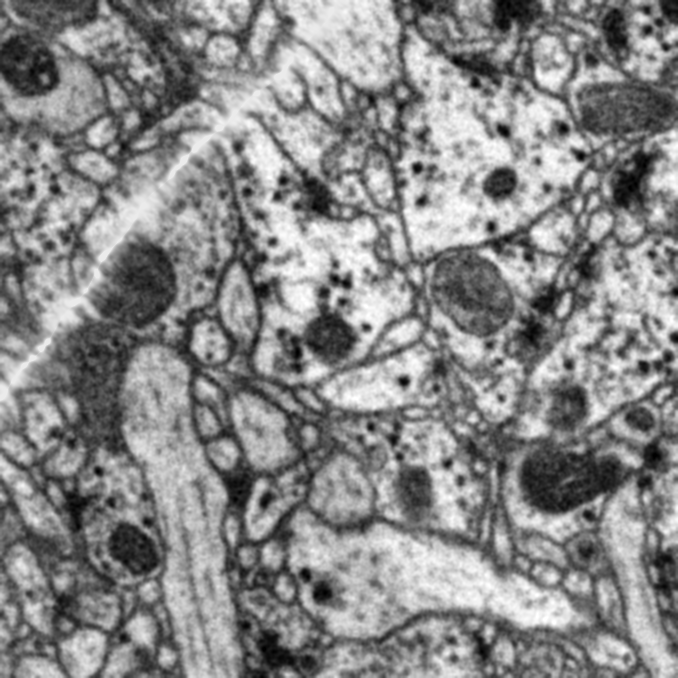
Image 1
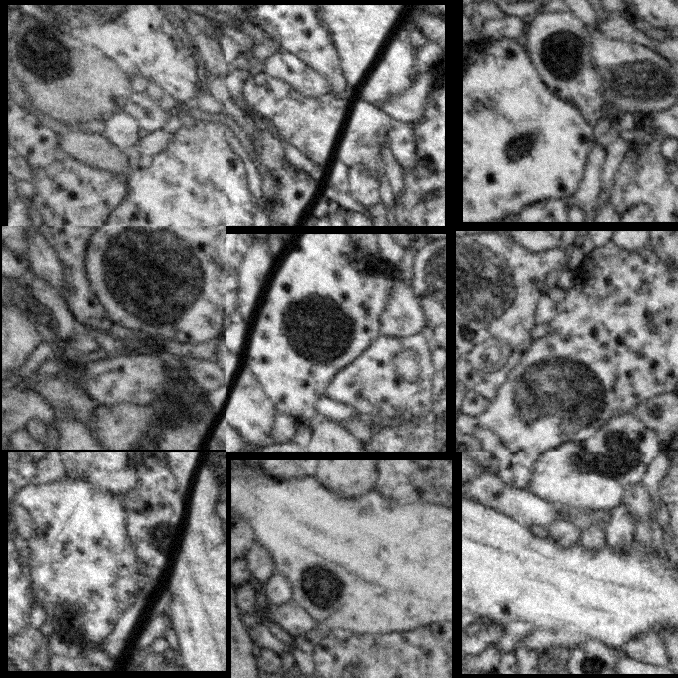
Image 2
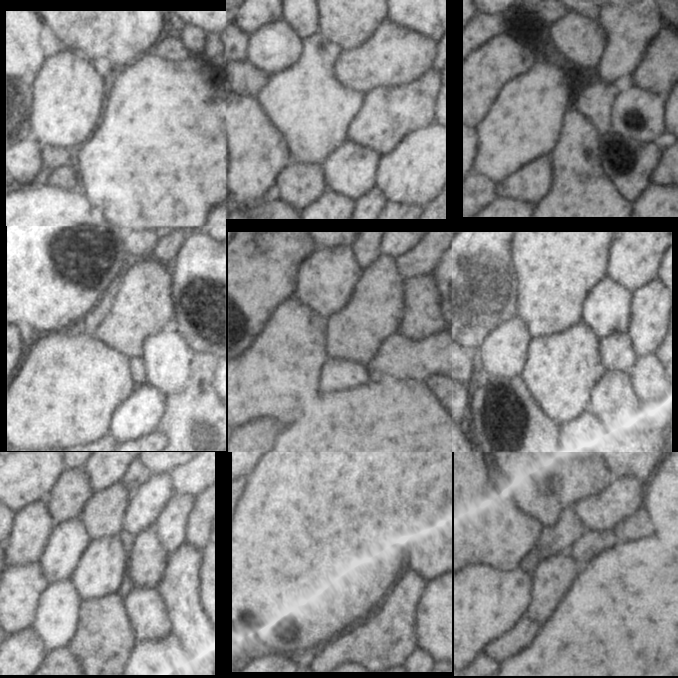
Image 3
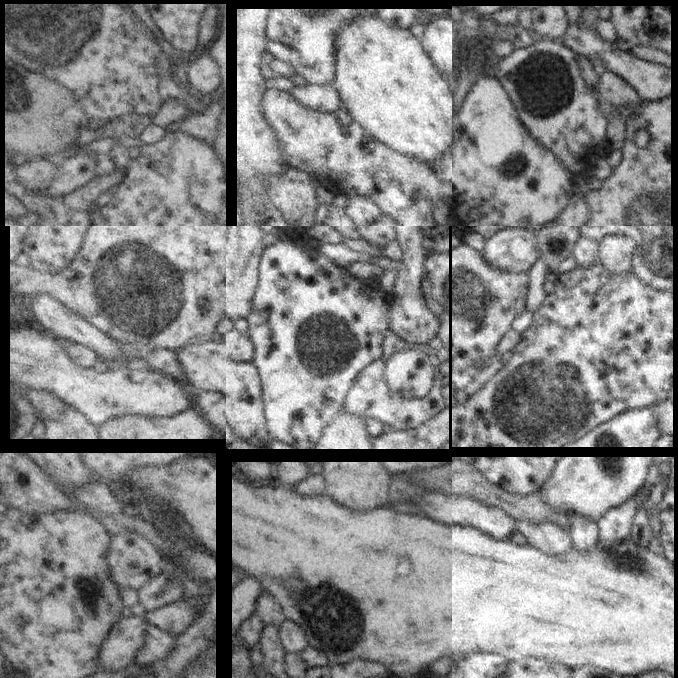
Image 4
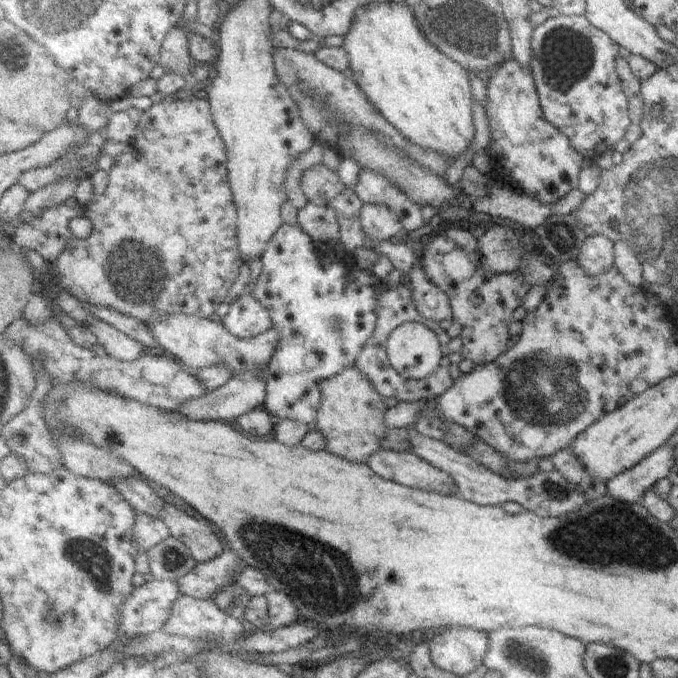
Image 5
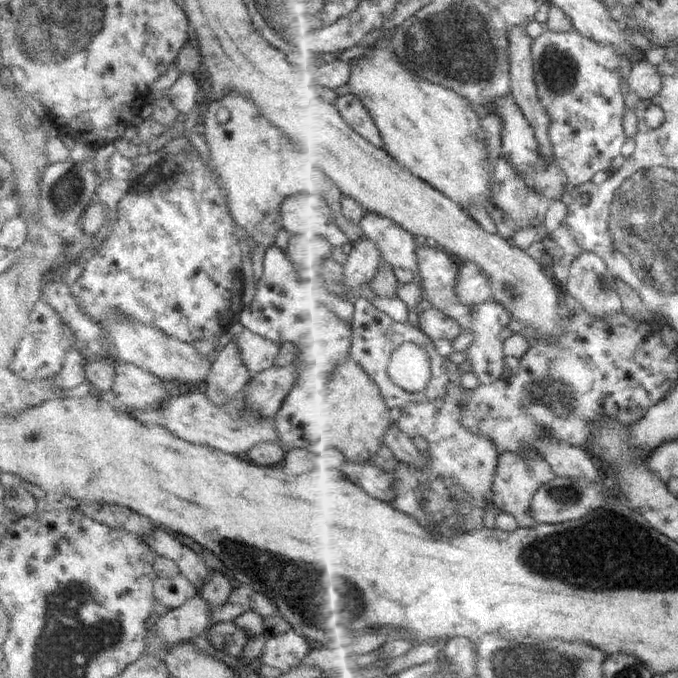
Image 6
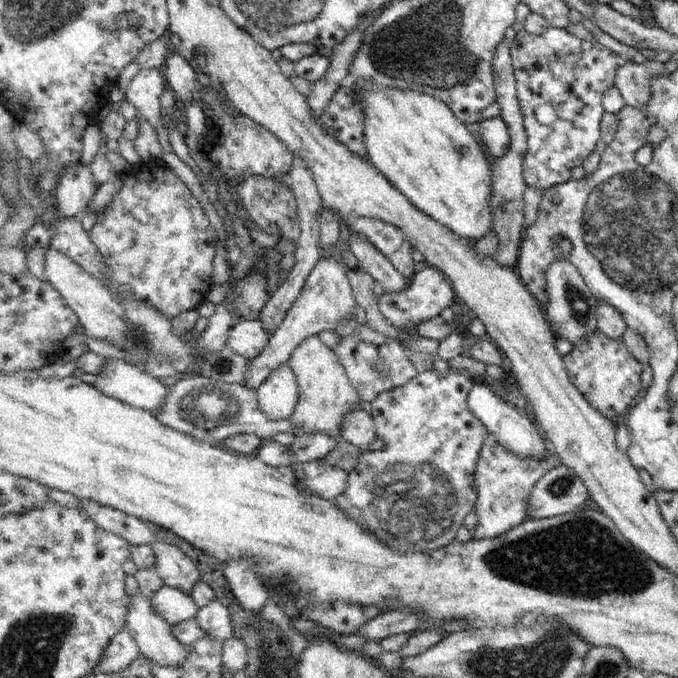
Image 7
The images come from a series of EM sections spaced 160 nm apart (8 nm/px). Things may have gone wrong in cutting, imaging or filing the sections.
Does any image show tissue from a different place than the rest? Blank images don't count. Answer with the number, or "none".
3

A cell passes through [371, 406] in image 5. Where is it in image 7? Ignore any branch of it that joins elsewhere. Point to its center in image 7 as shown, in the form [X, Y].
[327, 395]

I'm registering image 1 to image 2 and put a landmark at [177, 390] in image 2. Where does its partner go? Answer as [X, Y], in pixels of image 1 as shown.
[152, 397]

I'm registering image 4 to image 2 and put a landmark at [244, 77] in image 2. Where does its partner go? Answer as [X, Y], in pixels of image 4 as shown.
[241, 105]

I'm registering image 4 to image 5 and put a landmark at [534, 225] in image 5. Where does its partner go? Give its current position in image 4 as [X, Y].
[520, 238]

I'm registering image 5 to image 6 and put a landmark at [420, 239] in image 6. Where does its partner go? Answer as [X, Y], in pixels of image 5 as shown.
[423, 218]

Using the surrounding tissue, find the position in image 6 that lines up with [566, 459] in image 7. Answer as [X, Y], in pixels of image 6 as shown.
[592, 454]

